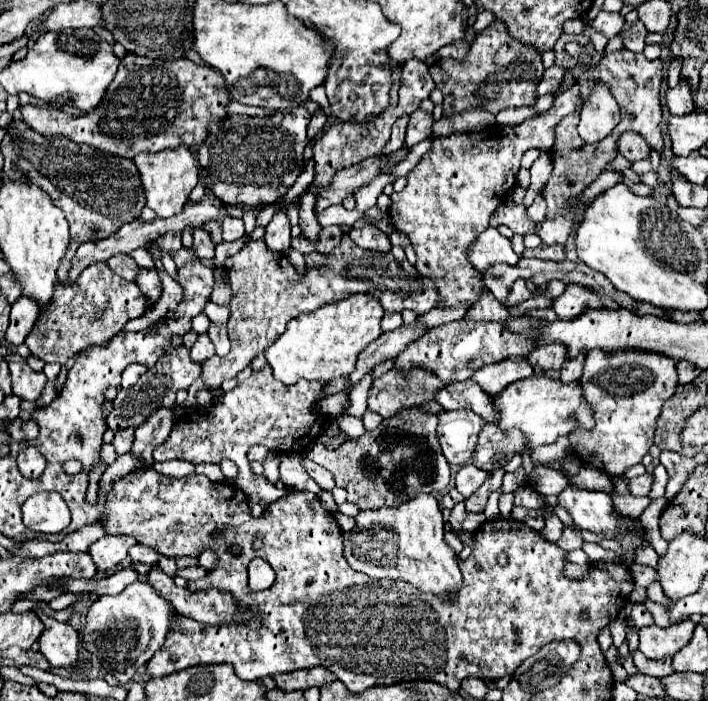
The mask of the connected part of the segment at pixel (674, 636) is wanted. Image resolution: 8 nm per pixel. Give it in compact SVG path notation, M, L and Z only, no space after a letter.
M692 620L660 628L656 624L640 630L640 650L648 658L662 658L676 654L692 638Z

